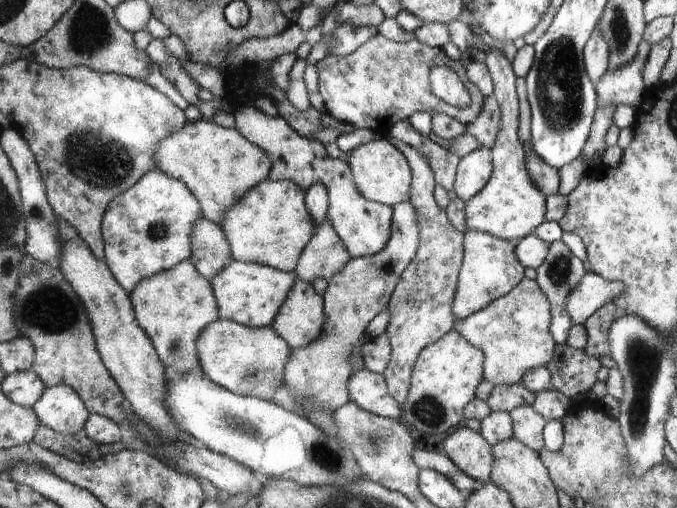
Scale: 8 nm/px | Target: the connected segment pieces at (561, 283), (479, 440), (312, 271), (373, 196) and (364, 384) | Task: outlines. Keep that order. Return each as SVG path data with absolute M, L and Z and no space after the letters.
M562 240L554 241L547 250L546 260L536 269L536 282L542 288L552 304L551 333L556 344L566 343L568 330L573 325L570 316L566 314L566 298L576 288L576 284L586 273L583 262L576 257Z
M461 427L449 434L443 443L443 452L464 474L486 483L495 460L494 452L490 452L490 446L480 432Z
M324 219L318 228L320 230L315 230L311 241L303 250L295 272L304 282L312 283L321 278L328 282L346 266L346 262L352 260L339 234L336 234L328 220Z
M386 136L350 150L345 156L345 161L352 171L356 190L359 190L364 198L394 208L396 204L406 202L411 197L411 172L408 161Z
M362 368L350 375L347 391L350 401L372 414L388 418L401 417L401 405L388 394L383 374Z

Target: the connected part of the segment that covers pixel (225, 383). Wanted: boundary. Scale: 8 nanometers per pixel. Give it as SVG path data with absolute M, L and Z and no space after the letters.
M217 319L207 325L196 342L196 350L199 353L200 369L203 374L218 386L232 391L234 394L258 397L267 401L276 401L276 393L284 387L283 380L286 373L288 358L291 354L291 346L280 338L279 334L271 327L249 327L232 320Z

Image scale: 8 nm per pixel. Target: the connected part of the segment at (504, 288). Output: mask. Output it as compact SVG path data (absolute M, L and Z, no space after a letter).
M476 230L464 233L464 260L458 272L458 288L452 300L454 318L464 319L491 305L497 298L506 296L525 277L523 263L515 253L515 243L494 238L494 235Z

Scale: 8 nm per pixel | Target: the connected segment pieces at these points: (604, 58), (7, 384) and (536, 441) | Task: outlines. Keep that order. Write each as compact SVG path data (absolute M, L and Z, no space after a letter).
M598 25L592 37L583 49L584 68L587 71L588 78L593 83L603 78L608 73L608 61L611 56L611 47L604 40L600 26Z
M34 369L7 375L2 390L16 404L34 408L47 389L47 384L34 372Z
M526 404L526 406L511 411L512 428L518 442L524 442L524 446L539 452L546 445L543 432L547 420L544 420L544 416L538 414L532 405Z

